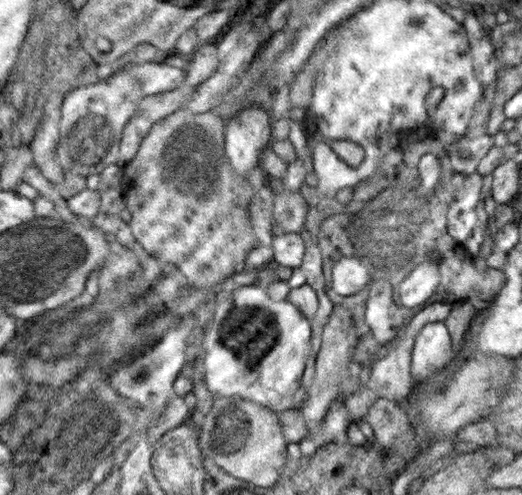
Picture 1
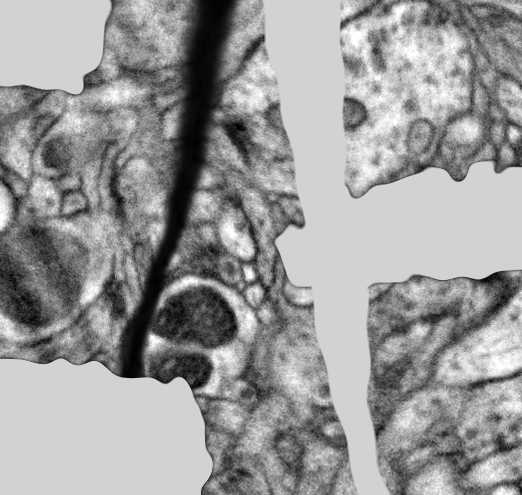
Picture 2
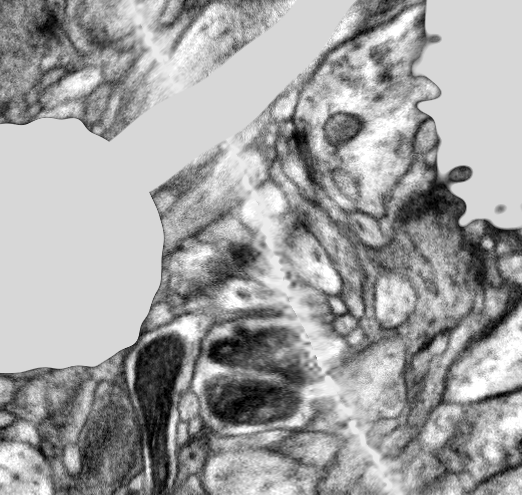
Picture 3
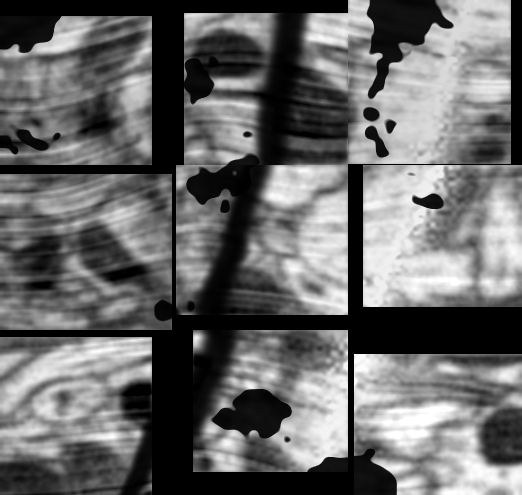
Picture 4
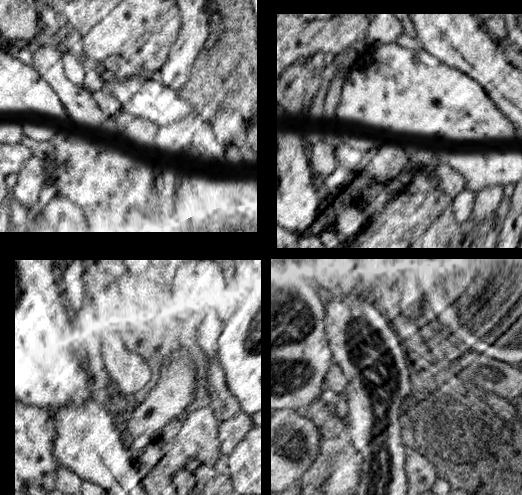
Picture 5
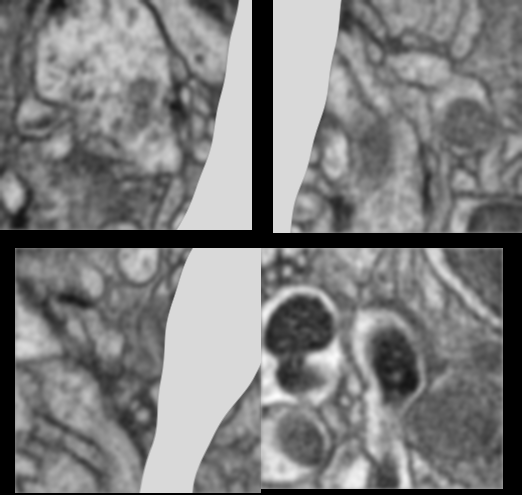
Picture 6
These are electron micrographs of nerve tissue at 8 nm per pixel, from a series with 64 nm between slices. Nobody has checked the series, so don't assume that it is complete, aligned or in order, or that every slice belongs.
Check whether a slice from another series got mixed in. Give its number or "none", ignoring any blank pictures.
4

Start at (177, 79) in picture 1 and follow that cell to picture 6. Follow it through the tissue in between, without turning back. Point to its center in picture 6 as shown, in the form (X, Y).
(426, 68)

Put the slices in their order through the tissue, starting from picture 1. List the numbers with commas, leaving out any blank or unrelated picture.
1, 6, 5, 2, 3

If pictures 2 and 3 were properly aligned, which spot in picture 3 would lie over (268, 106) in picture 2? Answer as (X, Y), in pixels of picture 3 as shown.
(328, 117)

